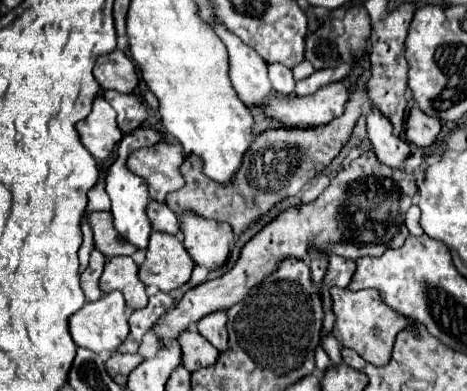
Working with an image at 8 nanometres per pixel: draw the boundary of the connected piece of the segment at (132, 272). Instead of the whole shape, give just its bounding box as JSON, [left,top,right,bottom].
[100,257,148,309]

